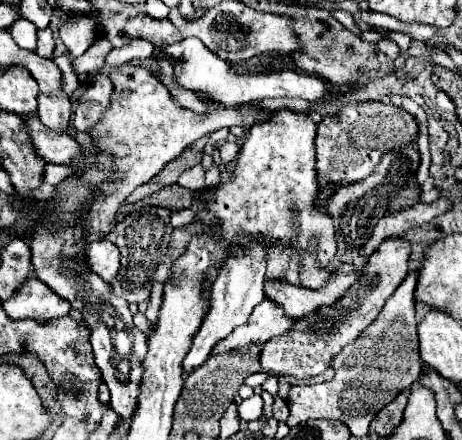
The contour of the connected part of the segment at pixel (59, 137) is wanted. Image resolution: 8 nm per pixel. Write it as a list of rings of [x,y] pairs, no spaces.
[[[36,116],[28,118],[26,126],[32,134],[32,144],[34,144],[36,152],[46,162],[68,164],[68,162],[72,162],[72,158],[78,158],[82,154],[82,146],[76,142],[76,138],[72,134],[54,134],[42,122],[38,122]]]

